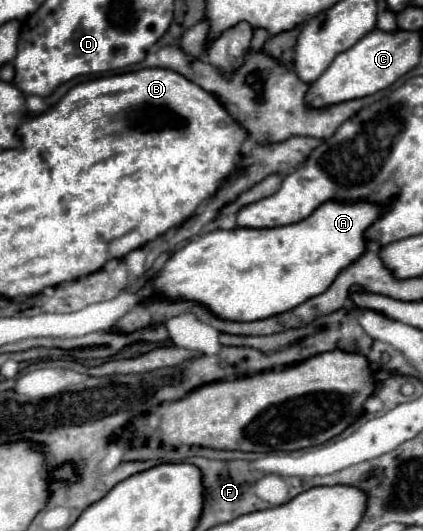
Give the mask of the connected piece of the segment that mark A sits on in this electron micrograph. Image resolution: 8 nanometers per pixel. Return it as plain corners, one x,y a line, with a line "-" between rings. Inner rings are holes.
326,201
322,203
310,217
274,229
218,229
212,233
204,233
198,239
192,239
178,251
174,251
164,267
154,275
156,293
168,299
188,299
198,301
208,307
220,319
230,321
258,321
288,309
298,307
300,303
324,293
330,287
330,281
338,277
342,269
358,261
366,251
366,229
378,221
384,213
384,207
372,201
356,201
356,203
338,203

